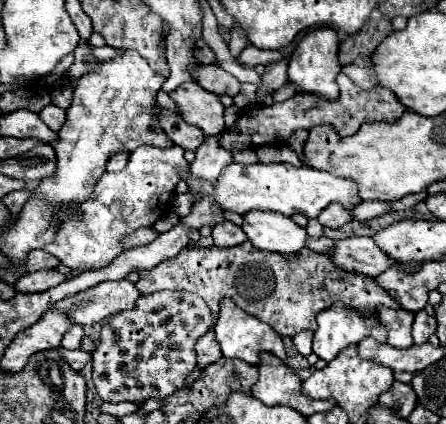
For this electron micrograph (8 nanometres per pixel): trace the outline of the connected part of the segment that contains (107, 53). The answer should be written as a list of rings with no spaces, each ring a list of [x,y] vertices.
[[[89,45],[89,50],[91,51],[91,54],[97,58],[97,60],[110,60],[117,55],[116,49],[108,45],[103,47]]]

